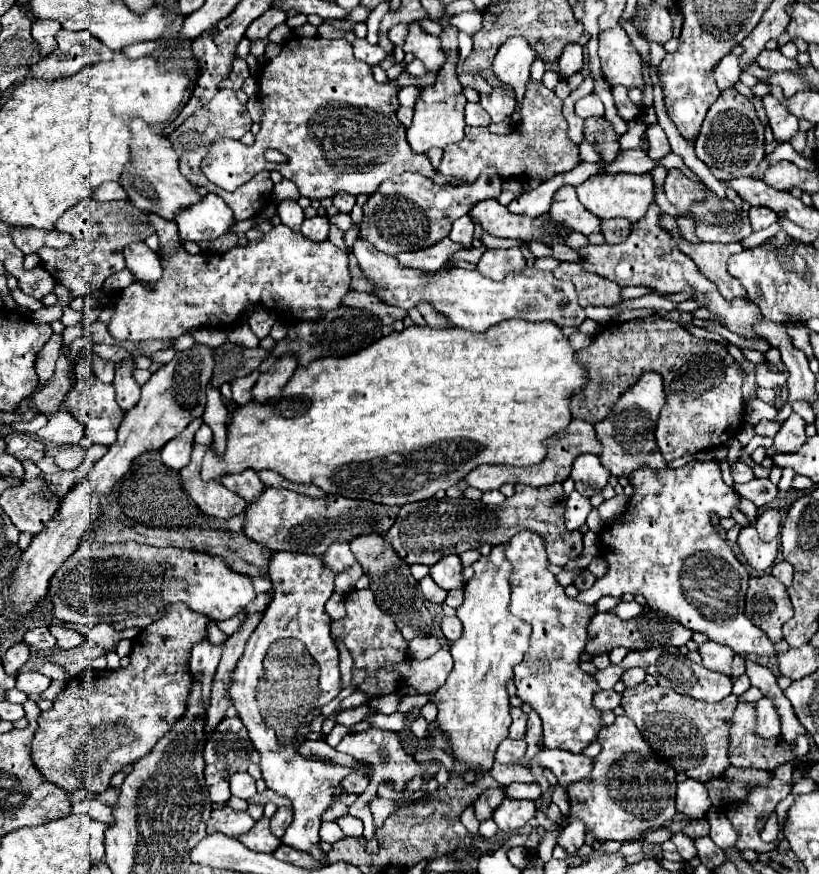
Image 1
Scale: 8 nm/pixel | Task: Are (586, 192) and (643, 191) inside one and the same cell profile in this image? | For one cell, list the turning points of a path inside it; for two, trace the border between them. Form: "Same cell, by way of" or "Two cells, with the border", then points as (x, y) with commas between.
Same cell, by way of (641, 193)

